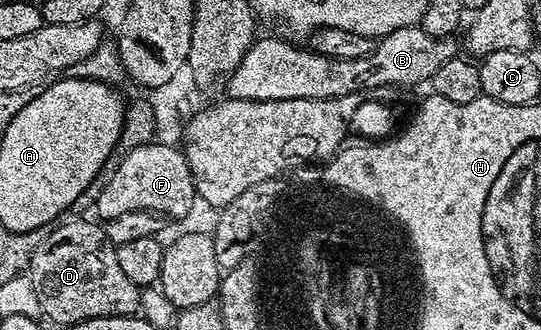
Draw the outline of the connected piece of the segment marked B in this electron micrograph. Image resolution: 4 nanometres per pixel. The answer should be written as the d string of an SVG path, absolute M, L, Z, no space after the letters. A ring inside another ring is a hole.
M419 25L394 29L394 33L383 36L377 42L376 50L366 53L366 57L353 59L335 59L320 55L307 46L295 47L284 39L257 38L252 48L242 57L242 61L227 76L229 99L249 99L250 101L294 101L295 99L329 99L346 97L346 93L369 93L379 87L416 87L419 83L427 84L438 73L438 68L446 61L457 58L458 43L455 38L439 39L430 37Z

